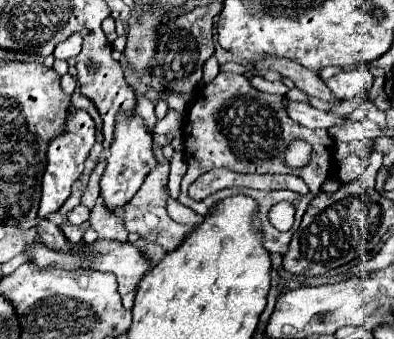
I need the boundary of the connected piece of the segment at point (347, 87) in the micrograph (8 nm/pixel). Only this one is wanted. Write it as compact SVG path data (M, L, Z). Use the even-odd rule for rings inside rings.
M358 68L358 70L350 70L350 72L338 72L330 80L326 80L326 86L340 100L348 100L348 98L354 98L362 92L368 92L370 86L372 86L372 80L374 78L368 70Z

